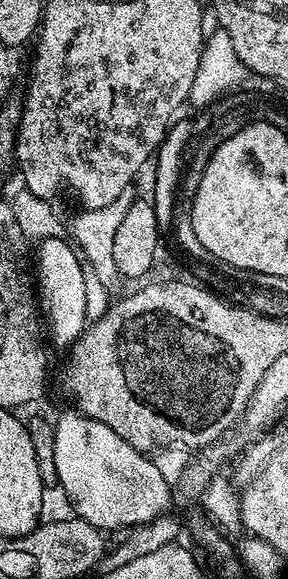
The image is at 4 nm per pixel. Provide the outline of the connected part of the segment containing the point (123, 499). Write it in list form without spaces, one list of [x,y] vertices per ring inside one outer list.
[[[69,410],[60,417],[55,417],[54,458],[57,483],[74,506],[75,515],[90,522],[100,531],[109,532],[118,526],[140,526],[165,515],[171,509],[169,508],[173,492],[171,483],[168,483],[158,471],[153,459],[130,446],[126,438],[118,438],[118,434],[110,430],[110,426],[84,416],[81,412]]]

